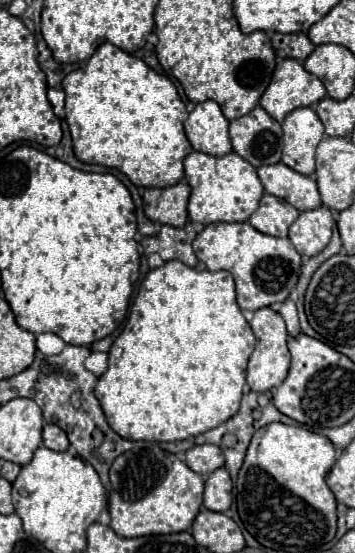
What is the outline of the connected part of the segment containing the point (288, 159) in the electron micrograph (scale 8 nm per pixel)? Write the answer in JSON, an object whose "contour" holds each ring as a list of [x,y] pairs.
{"contour":[[[297,108],[283,120],[283,164],[299,174],[315,172],[315,148],[323,140],[323,124],[315,110]]]}

